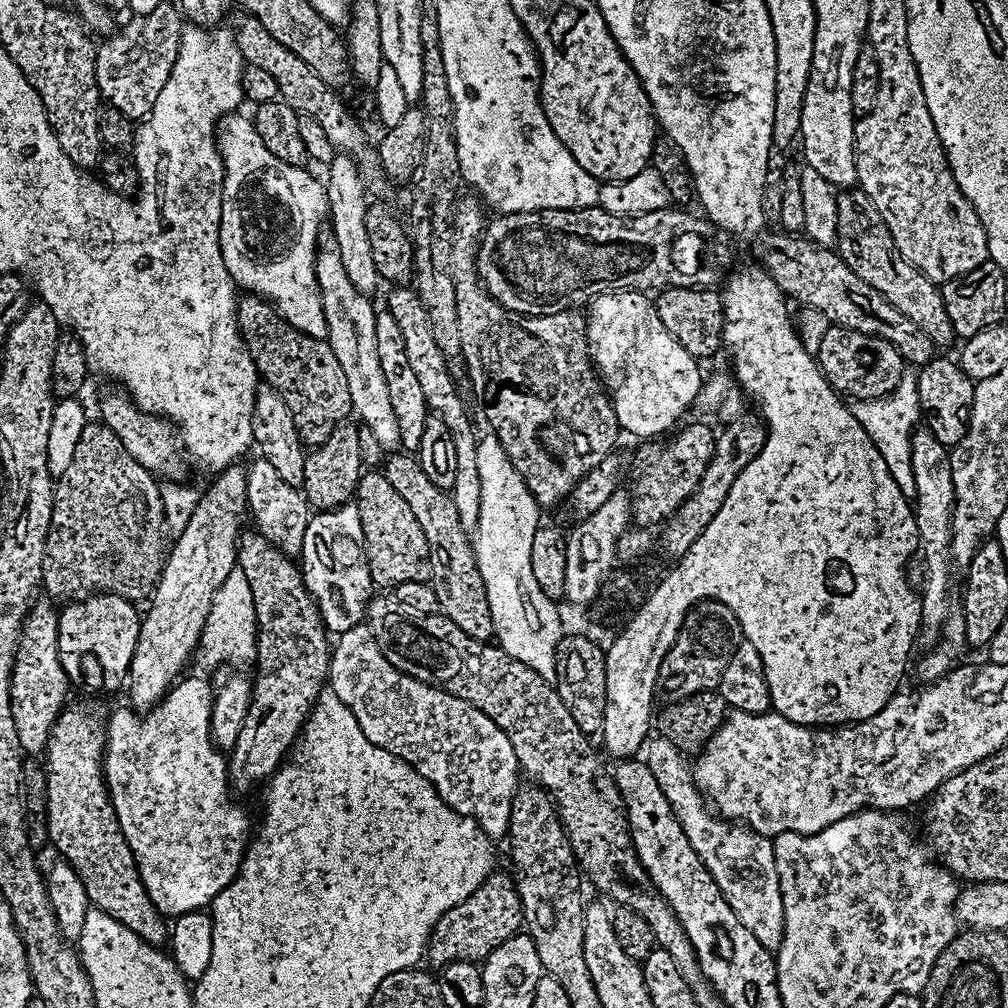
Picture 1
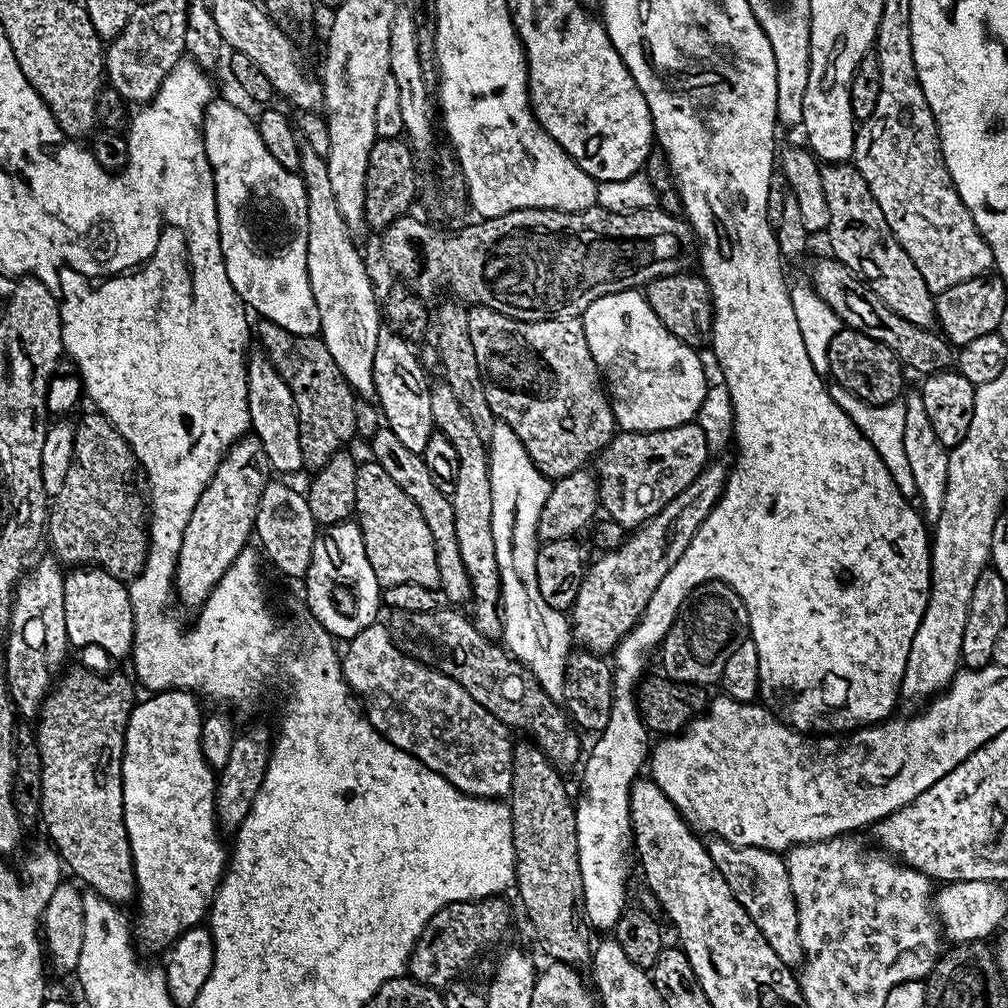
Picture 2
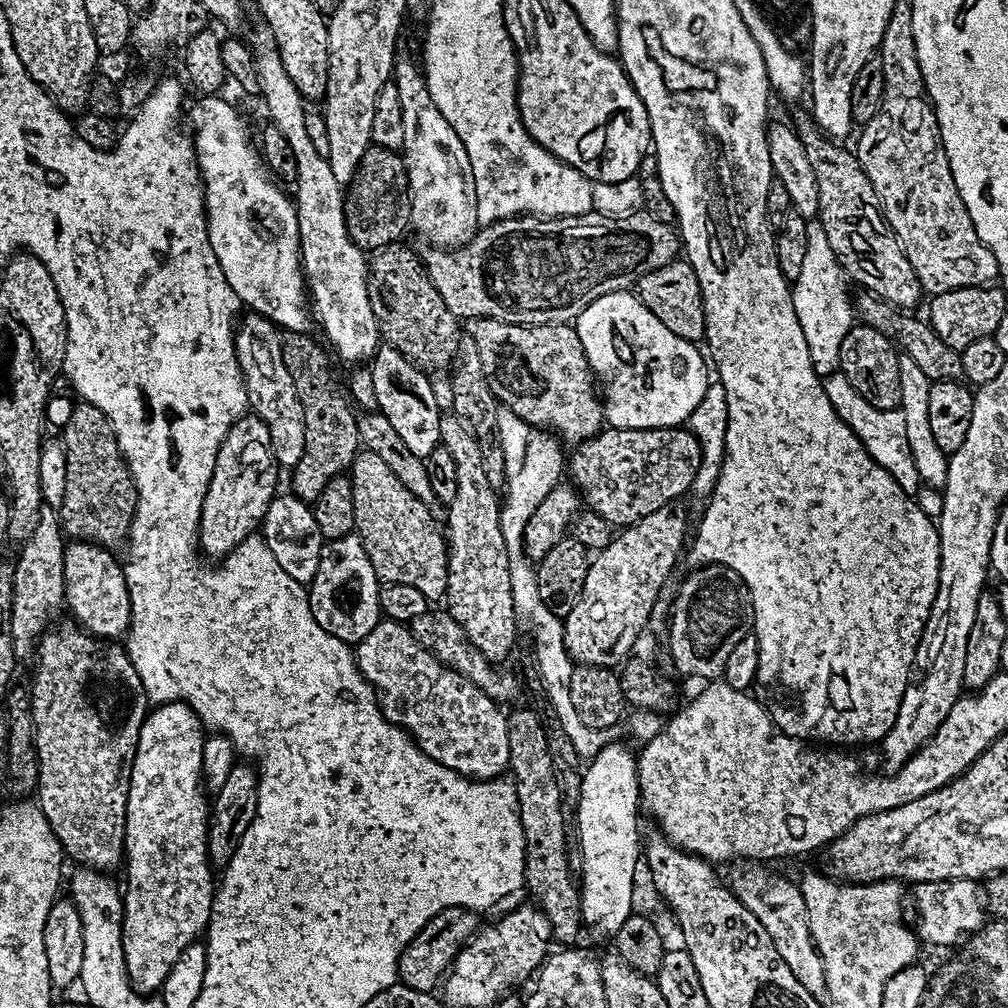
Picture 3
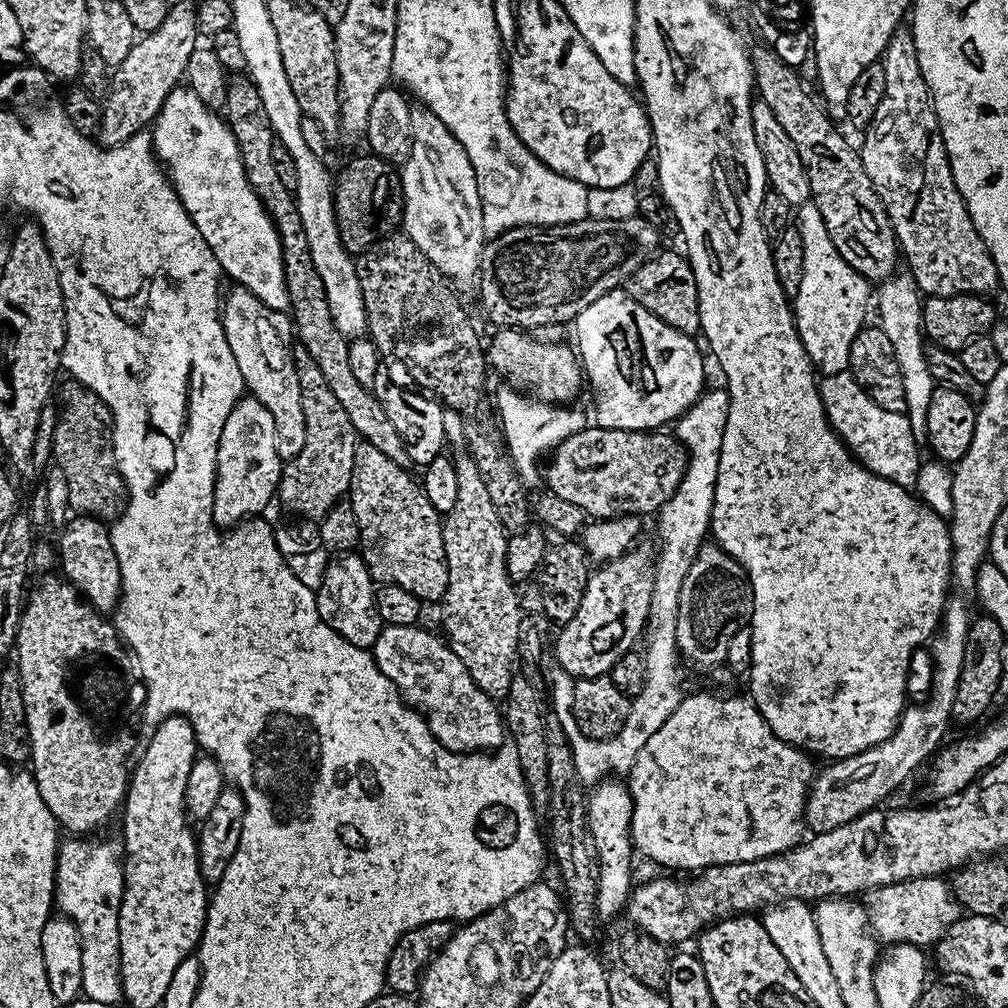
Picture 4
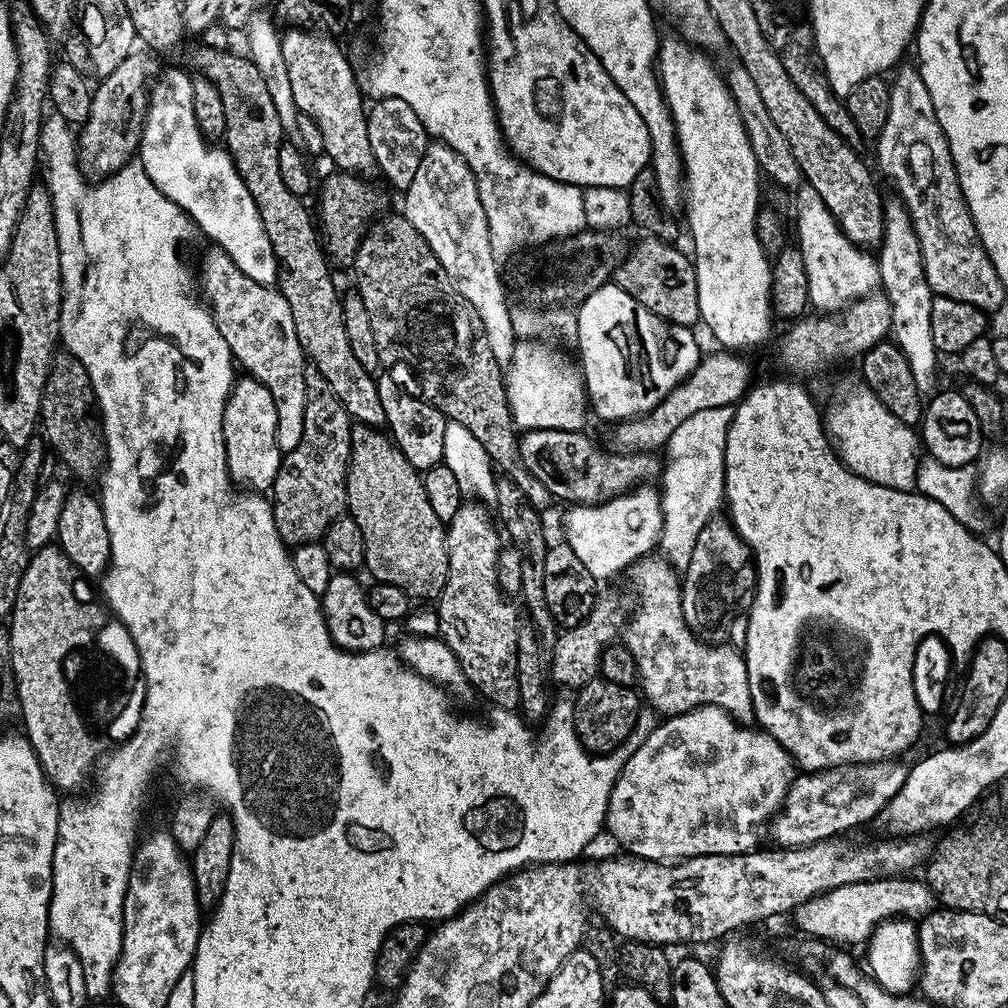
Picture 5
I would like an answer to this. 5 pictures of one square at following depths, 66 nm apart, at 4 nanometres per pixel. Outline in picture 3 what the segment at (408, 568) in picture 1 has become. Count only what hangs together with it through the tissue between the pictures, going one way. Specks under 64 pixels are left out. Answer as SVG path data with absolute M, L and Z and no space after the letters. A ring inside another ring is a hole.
M367 450L357 452L352 460L350 469L352 481L352 497L354 498L354 518L356 519L355 535L360 537L362 546L370 558L370 566L374 566L377 580L384 584L401 584L402 586L415 586L429 602L443 597L448 591L448 546L443 531L436 529L436 520L432 517L433 509L424 504L398 477L378 458L378 454Z

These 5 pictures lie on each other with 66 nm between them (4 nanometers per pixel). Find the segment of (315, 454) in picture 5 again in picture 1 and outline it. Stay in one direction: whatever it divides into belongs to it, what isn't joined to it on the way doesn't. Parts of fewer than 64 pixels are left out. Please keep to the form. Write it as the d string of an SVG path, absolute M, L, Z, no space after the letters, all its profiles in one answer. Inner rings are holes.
M249 295L244 299L238 304L240 334L244 338L250 358L256 364L259 379L284 399L294 418L294 426L298 430L301 444L314 449L326 442L326 438L334 434L337 426L345 423L353 415L350 389L346 386L346 374L338 363L338 358L334 358L334 350L328 345L327 340L310 338L310 334L302 334L302 330L290 326L290 322L282 319L271 303L261 297Z

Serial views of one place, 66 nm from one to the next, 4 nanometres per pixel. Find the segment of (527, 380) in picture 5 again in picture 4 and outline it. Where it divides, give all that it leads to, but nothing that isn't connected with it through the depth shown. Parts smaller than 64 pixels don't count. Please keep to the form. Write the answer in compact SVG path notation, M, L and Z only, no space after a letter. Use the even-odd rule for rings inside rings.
M503 386L496 392L496 408L500 411L498 427L503 432L503 443L511 456L516 473L525 485L531 486L542 476L541 469L536 469L536 463L545 454L551 453L563 440L570 438L578 430L586 426L584 412L576 406L561 406L555 402L545 402L543 399L531 400L531 395L511 386Z

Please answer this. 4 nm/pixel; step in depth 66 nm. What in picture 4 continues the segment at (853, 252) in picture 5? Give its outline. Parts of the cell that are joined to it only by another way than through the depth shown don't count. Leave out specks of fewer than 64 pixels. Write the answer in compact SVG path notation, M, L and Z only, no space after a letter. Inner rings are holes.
M815 202L799 205L794 227L802 234L802 247L806 253L802 286L794 298L794 319L800 341L817 373L829 376L847 372L850 346L866 324L864 311L868 308L870 281L838 254Z

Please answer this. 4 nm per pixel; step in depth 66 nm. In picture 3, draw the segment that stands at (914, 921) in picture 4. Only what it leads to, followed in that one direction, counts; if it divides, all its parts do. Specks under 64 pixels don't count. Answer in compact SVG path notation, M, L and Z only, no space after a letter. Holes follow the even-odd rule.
M939 880L915 885L916 924L915 931L925 945L937 944L944 948L956 944L960 939L971 937L973 932L986 923L986 904L982 899L982 888L974 880Z

